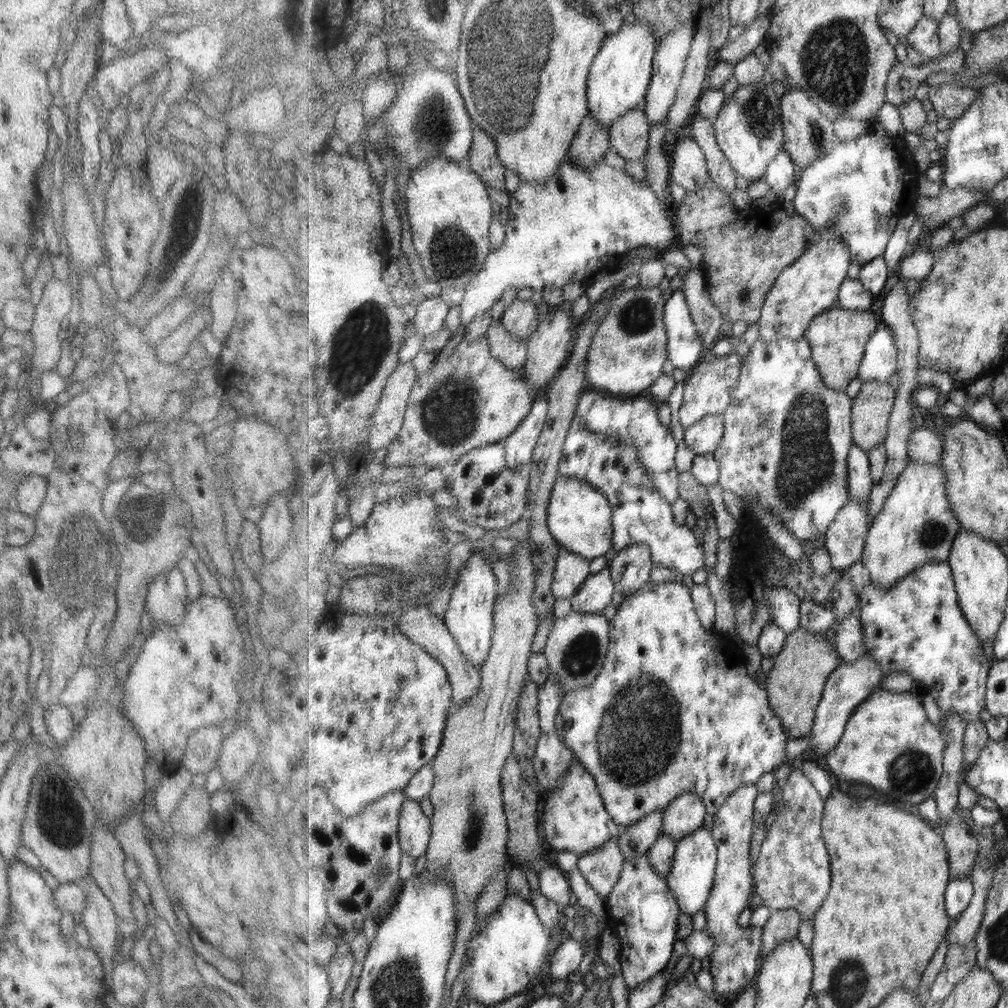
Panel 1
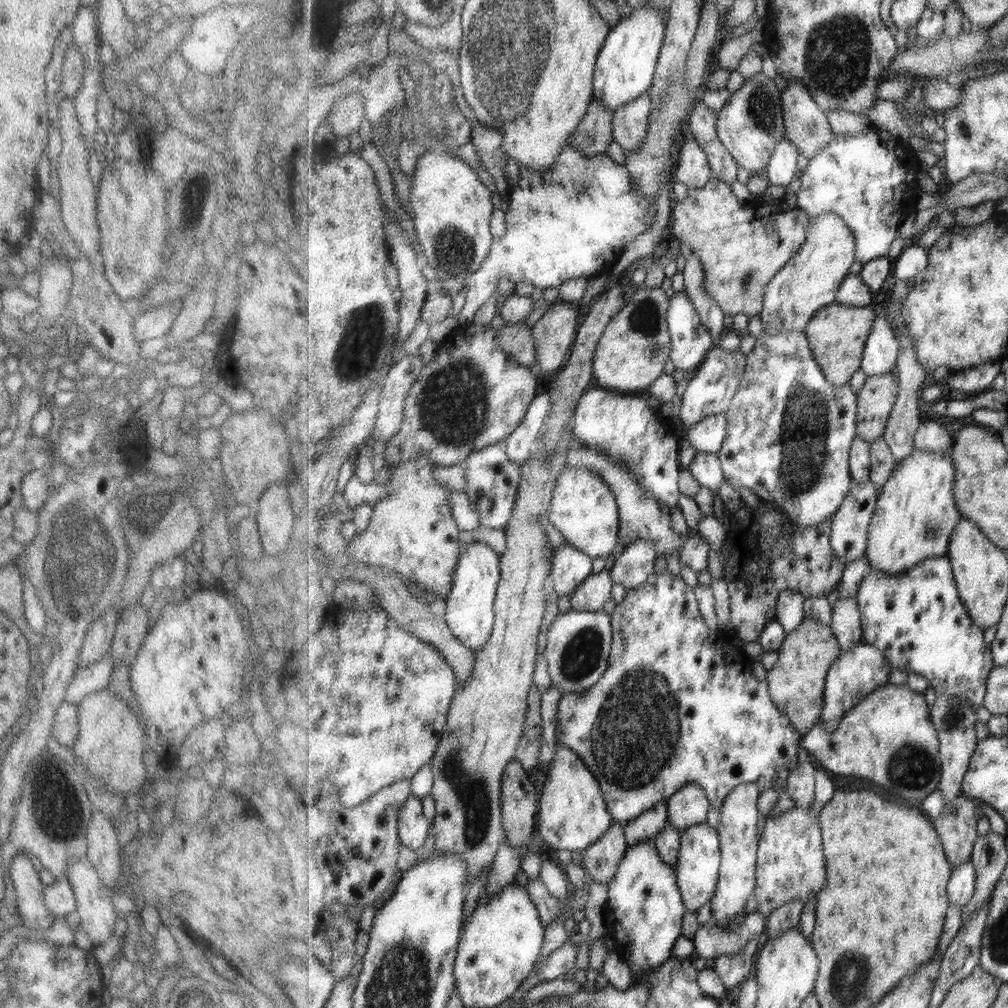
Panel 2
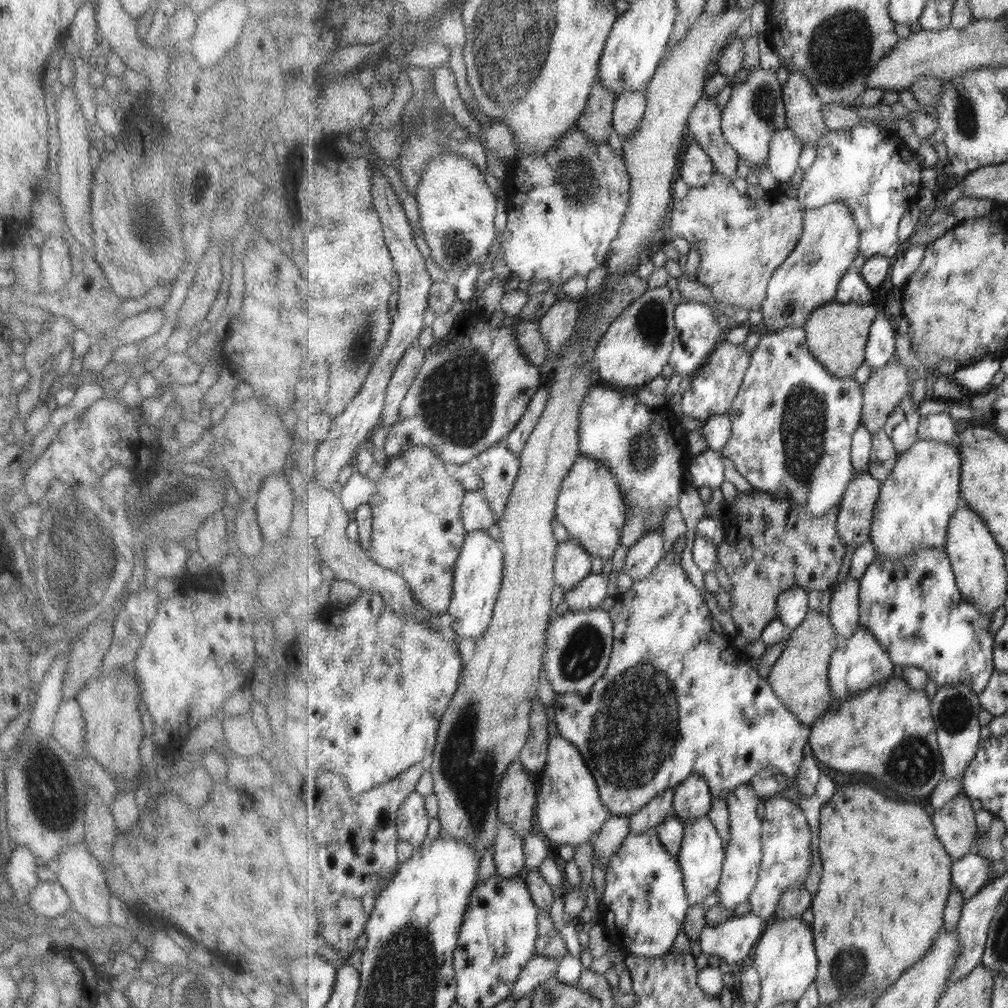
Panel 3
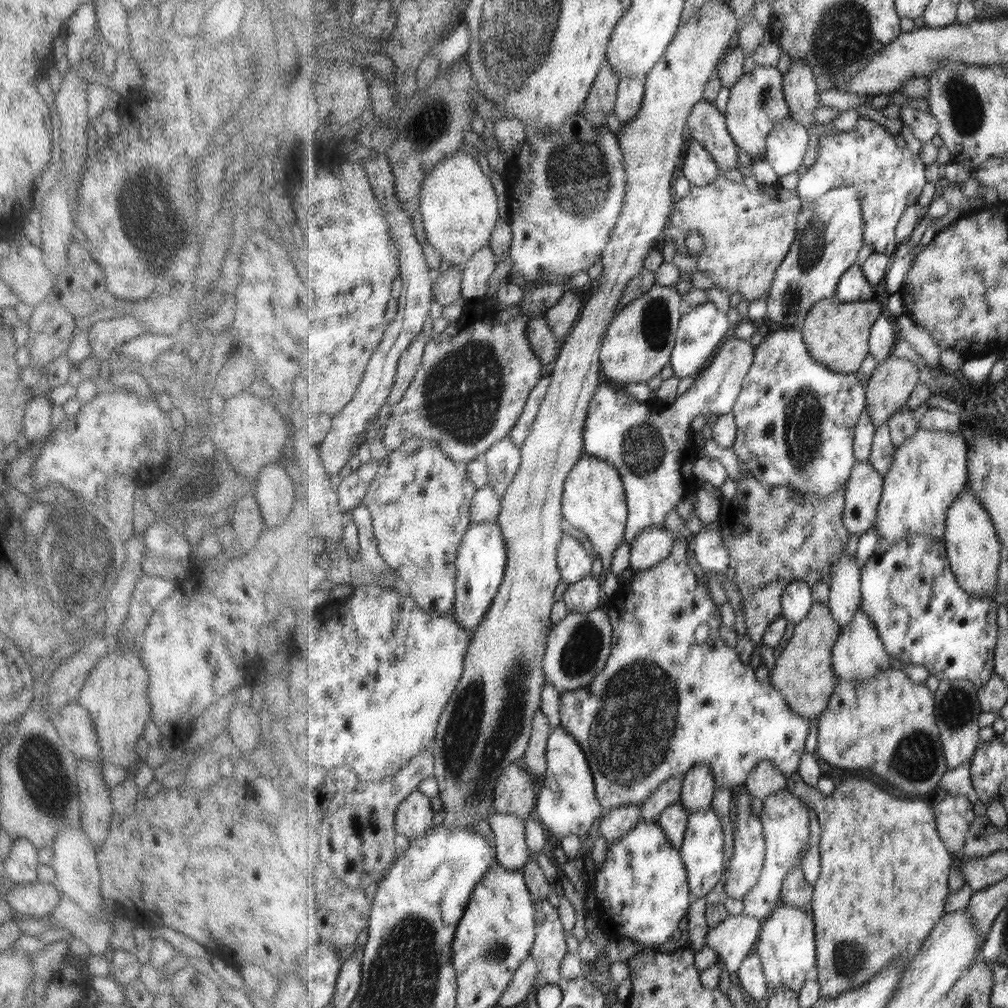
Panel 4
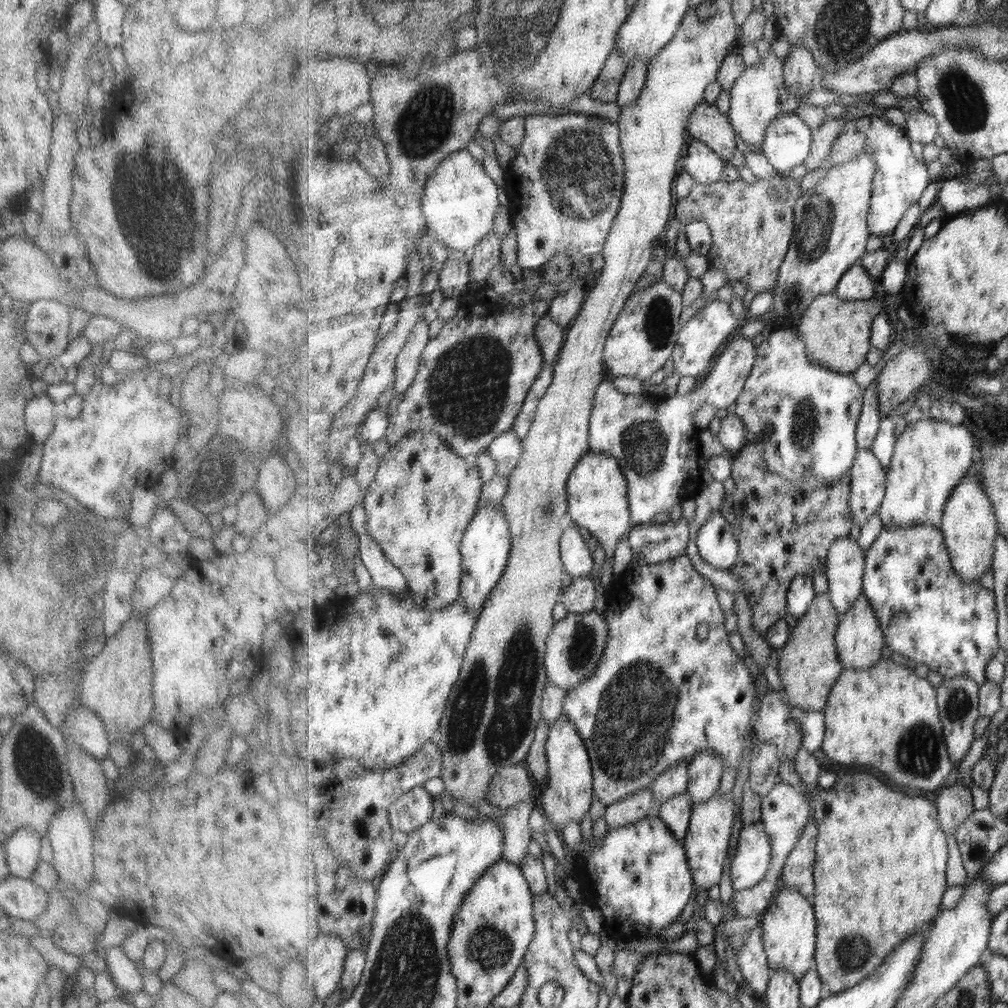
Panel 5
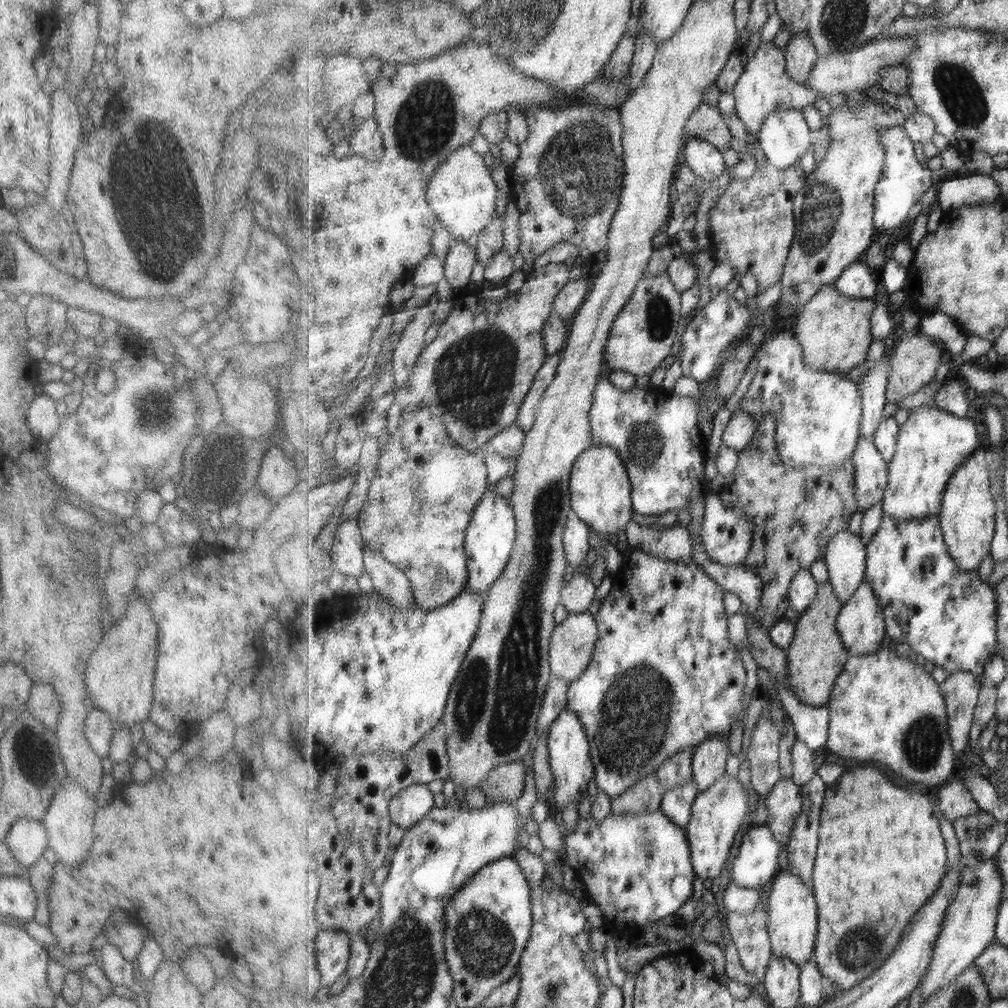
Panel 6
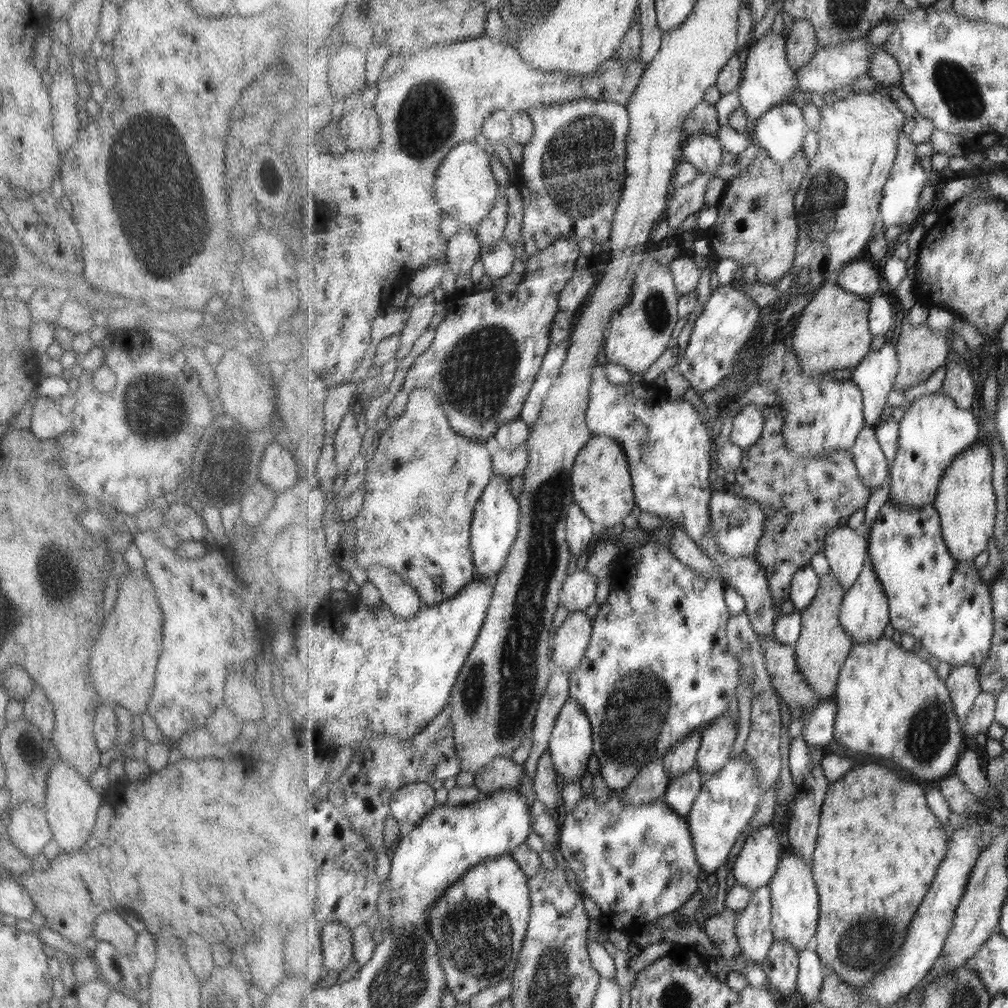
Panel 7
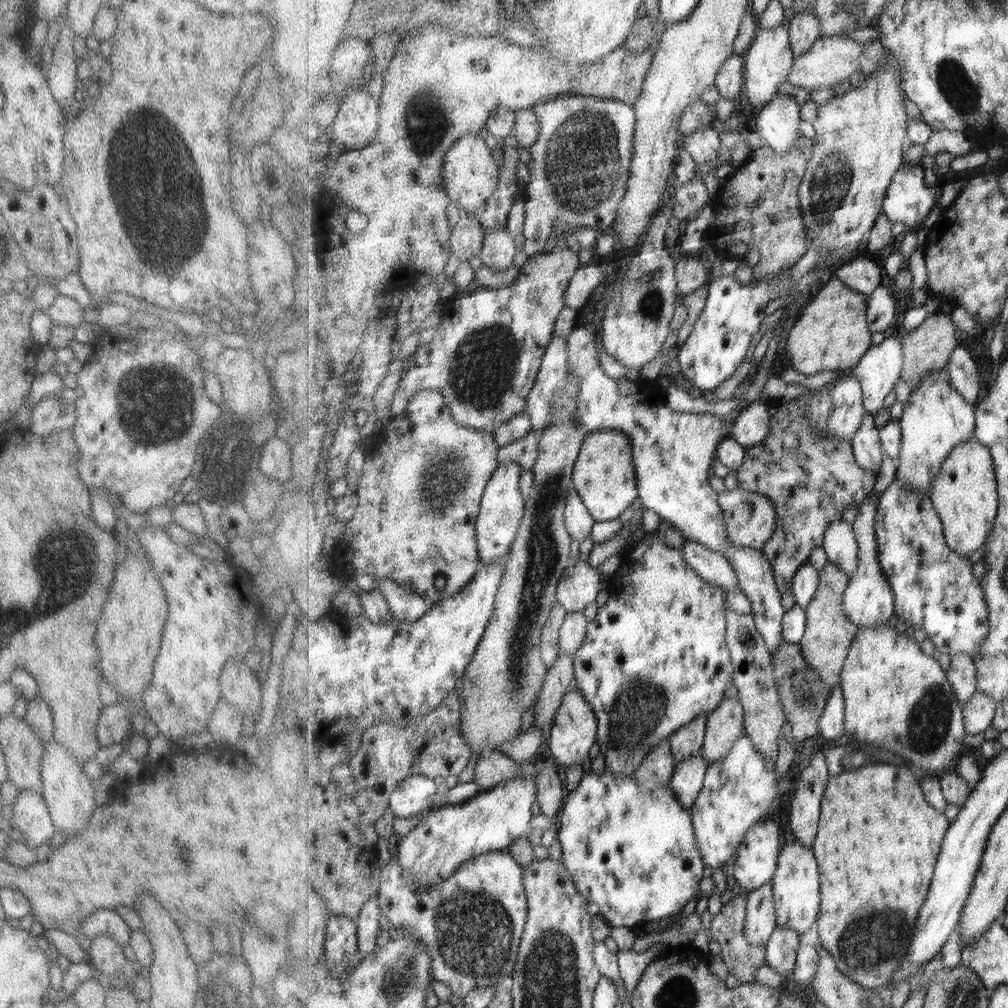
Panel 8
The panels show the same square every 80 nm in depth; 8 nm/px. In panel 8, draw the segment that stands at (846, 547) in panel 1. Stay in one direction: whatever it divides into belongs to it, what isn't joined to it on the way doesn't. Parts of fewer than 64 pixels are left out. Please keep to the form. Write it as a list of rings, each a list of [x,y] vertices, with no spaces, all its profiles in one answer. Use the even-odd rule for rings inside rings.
[[[866,413],[864,424],[852,438],[851,445],[859,466],[867,472],[876,472],[878,476],[885,452],[880,439],[880,429],[875,424],[875,416]]]

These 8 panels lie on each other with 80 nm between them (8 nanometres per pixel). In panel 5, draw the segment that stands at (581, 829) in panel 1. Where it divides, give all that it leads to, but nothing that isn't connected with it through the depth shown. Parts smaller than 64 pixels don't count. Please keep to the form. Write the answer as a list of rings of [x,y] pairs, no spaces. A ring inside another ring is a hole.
[[[563,715],[559,721],[550,726],[550,734],[546,745],[548,755],[548,784],[539,793],[538,805],[543,807],[545,815],[551,820],[551,826],[562,831],[567,822],[578,821],[589,815],[594,797],[594,772],[589,750],[581,732],[569,717]]]

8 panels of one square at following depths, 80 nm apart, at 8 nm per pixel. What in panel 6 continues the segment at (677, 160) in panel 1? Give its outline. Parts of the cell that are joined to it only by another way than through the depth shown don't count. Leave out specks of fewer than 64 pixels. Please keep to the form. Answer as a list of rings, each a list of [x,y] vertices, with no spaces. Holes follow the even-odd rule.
[[[690,138],[684,151],[686,163],[705,183],[717,180],[729,168],[723,160],[723,151],[705,139]]]

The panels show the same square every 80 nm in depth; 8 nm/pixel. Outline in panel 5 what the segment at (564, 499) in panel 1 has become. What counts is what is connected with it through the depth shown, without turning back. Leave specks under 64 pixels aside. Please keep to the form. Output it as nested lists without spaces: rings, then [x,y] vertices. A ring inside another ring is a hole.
[[[589,452],[583,458],[568,480],[568,514],[587,535],[592,535],[604,549],[604,564],[599,570],[599,588],[609,590],[614,581],[614,554],[622,538],[632,529],[632,511],[628,499],[628,478],[621,470],[621,464],[607,453]]]

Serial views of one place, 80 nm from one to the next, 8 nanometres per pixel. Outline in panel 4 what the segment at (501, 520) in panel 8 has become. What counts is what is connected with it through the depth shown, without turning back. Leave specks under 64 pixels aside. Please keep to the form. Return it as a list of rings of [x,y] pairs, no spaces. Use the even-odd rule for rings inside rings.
[[[498,522],[472,524],[458,550],[456,601],[451,609],[460,625],[469,632],[473,633],[480,628],[488,616],[489,609],[500,592],[508,563],[508,550],[501,525]]]

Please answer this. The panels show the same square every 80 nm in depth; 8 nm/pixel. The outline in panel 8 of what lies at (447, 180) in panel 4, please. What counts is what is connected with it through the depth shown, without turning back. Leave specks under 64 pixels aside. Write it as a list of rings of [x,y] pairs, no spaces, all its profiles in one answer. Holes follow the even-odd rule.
[[[468,134],[458,139],[445,155],[442,173],[449,189],[451,205],[461,207],[460,210],[465,217],[480,216],[487,201],[497,191],[500,182],[497,162],[493,160],[491,149],[487,148],[485,140],[479,134]]]

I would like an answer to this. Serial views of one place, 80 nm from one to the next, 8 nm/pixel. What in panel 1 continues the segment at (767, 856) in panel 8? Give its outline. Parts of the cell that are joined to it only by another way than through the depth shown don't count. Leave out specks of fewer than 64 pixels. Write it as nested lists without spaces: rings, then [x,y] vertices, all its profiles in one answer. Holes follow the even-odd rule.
[[[756,784],[743,785],[725,802],[713,818],[712,833],[716,839],[718,861],[715,886],[708,904],[705,905],[705,929],[715,941],[715,949],[706,961],[715,981],[715,995],[725,1000],[727,994],[740,995],[758,976],[761,967],[763,940],[761,931],[739,924],[739,916],[747,910],[756,895],[756,886],[751,877],[751,838],[753,838],[753,814],[755,800],[760,790]]]

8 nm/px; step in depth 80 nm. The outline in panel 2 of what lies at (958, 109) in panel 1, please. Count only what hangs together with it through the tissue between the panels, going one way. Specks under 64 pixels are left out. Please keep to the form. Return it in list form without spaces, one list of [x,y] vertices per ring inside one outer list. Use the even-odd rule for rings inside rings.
[[[926,78],[922,80],[921,86],[925,106],[931,108],[937,116],[957,106],[964,93],[962,87],[953,88],[945,79]]]

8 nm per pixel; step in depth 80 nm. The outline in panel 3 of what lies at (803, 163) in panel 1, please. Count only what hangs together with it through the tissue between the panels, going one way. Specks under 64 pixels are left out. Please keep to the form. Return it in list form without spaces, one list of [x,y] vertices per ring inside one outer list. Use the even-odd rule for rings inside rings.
[[[791,73],[784,83],[784,101],[787,110],[787,126],[804,142],[805,146],[818,148],[829,128],[824,117],[824,102],[808,75]]]

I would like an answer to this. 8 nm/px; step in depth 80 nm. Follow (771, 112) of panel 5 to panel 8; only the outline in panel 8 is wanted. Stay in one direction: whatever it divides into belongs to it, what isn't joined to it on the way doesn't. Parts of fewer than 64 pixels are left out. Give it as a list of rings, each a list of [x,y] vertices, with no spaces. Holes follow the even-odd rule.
[[[782,25],[775,28],[759,28],[751,48],[746,52],[746,73],[742,91],[748,96],[752,110],[760,110],[767,106],[779,92],[779,86],[788,82],[794,65],[794,54],[788,28]]]

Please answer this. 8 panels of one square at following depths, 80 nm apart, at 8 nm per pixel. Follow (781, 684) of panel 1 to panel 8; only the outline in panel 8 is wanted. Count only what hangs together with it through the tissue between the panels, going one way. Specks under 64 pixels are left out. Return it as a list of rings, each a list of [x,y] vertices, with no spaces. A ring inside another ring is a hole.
[[[829,563],[820,571],[820,585],[815,598],[806,608],[807,626],[804,639],[799,644],[809,667],[819,673],[821,681],[831,690],[840,685],[849,651],[860,631],[858,626],[847,618],[844,611],[844,594],[850,580],[851,578],[836,564]]]

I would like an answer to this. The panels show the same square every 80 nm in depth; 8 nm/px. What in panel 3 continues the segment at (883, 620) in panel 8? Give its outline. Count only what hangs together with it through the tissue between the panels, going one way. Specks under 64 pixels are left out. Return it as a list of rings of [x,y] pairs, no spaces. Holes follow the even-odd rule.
[[[860,624],[857,632],[851,638],[841,639],[840,645],[833,653],[829,672],[829,679],[832,680],[833,686],[832,703],[845,701],[845,699],[849,699],[849,695],[863,693],[881,682],[891,679],[895,665],[889,651],[881,646],[881,643],[866,626]]]

